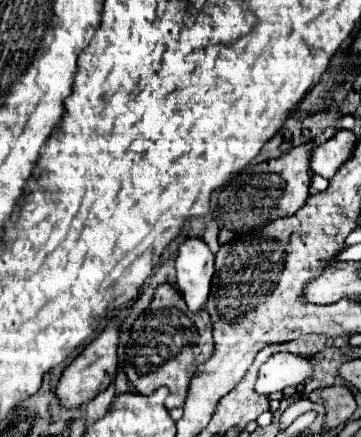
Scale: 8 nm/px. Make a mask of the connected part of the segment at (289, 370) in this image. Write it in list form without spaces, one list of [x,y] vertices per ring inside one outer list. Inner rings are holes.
[[[277,353],[259,369],[255,389],[259,393],[275,393],[287,387],[303,387],[315,373],[315,359],[297,353]]]

